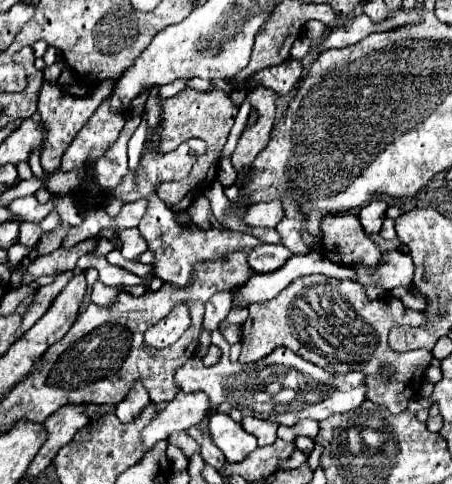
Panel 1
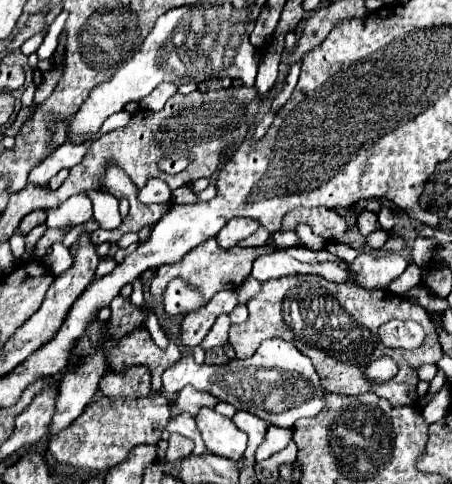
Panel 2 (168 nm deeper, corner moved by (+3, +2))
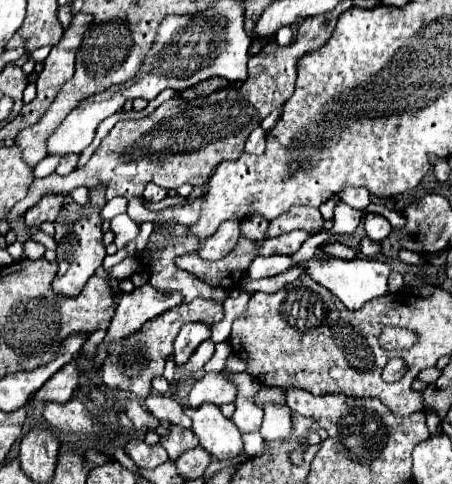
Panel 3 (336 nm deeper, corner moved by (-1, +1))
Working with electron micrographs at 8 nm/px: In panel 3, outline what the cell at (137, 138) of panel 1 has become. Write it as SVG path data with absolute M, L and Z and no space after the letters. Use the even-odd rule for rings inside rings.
M120 214L110 221L110 228L115 235L114 244L118 249L124 248L139 233L139 226L127 215Z

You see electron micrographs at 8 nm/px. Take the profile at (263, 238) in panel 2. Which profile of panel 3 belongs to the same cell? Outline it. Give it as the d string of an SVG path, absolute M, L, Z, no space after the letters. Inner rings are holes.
M253 214L242 221L242 233L248 235L248 239L264 239L264 231L268 224L262 215Z

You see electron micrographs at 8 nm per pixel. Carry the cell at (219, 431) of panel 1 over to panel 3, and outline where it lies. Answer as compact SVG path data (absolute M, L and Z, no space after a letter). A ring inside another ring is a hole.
M204 403L202 407L196 407L196 409L184 405L184 409L186 409L186 415L190 415L192 419L192 431L198 437L200 447L206 449L214 459L234 459L242 451L244 445L242 445L242 435L238 427L228 417L224 417L216 405Z

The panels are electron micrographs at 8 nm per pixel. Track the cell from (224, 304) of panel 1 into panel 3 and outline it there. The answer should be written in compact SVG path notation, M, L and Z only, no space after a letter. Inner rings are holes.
M186 323L174 341L174 363L184 365L194 353L194 349L208 337L210 337L208 325L204 327L202 323Z

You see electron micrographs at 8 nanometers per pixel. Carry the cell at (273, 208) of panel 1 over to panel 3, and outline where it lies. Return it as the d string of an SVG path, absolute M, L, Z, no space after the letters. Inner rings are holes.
M226 221L226 223L222 223L222 227L218 227L216 235L212 235L210 239L206 239L206 243L200 245L198 255L202 259L218 261L234 249L238 235L240 235L240 223L238 221Z

